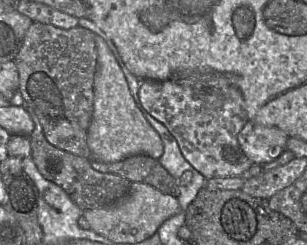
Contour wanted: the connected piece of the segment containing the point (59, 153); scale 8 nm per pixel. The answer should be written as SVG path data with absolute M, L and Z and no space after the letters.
M25 108L34 123L34 130L29 135L31 157L42 176L61 187L71 200L84 212L114 204L127 195L131 182L117 174L102 173L93 169L91 161L84 157L61 150L51 145L43 133L42 125L31 108Z

